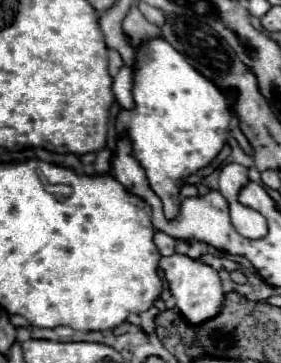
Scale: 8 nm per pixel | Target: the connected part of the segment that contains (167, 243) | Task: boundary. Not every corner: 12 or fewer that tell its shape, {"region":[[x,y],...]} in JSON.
{"region":[[155,233],[155,245],[161,255],[175,253],[177,239],[165,235]]}

